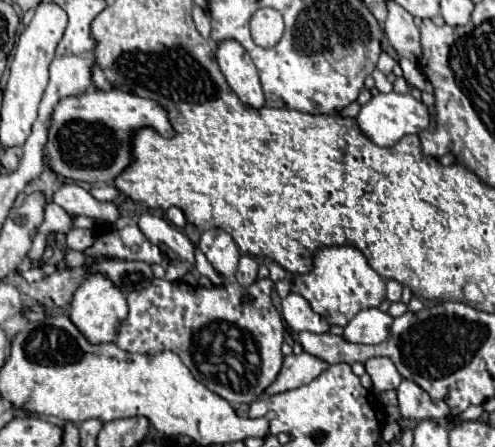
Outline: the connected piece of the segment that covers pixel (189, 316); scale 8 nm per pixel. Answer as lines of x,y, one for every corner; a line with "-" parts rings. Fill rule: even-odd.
155,278
151,286
145,290
129,292
129,316
123,320
119,332
117,332
117,346
127,352
139,352
139,354
159,354
165,350
175,352
181,362
191,370
191,374
205,384
209,390
219,394
231,404
251,404
259,400
265,390
277,380
277,374
283,366
283,334
285,324
277,312
277,308
271,302
271,290
273,280
257,280
253,286
213,286
213,288
201,288
201,286
189,286
187,282
169,282

